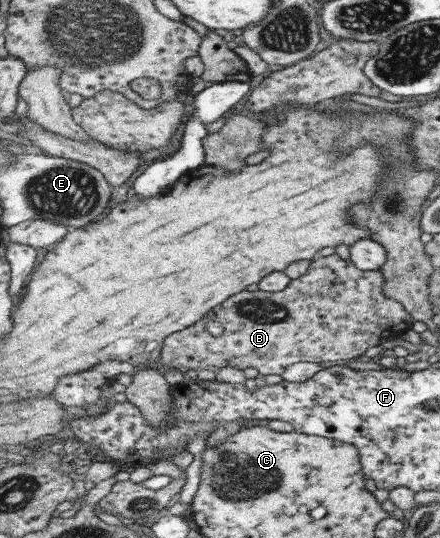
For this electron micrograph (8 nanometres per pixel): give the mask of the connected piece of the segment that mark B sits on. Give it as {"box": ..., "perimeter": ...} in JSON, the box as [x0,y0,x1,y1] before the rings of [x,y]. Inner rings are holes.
{"box":[160,252,415,375],"perimeter":[[[338,252],[329,256],[316,256],[311,260],[305,274],[291,280],[286,290],[272,292],[258,289],[239,292],[214,307],[214,310],[196,324],[170,334],[160,348],[160,360],[164,369],[216,370],[231,366],[240,369],[255,368],[262,375],[282,375],[288,367],[298,363],[344,363],[366,354],[366,350],[382,344],[388,338],[398,337],[402,330],[415,324],[404,304],[396,298],[388,298],[384,287],[385,277],[382,270],[362,270],[351,260],[342,258]],[[208,320],[216,320],[222,324],[223,332],[220,337],[214,337],[206,330]]]}

